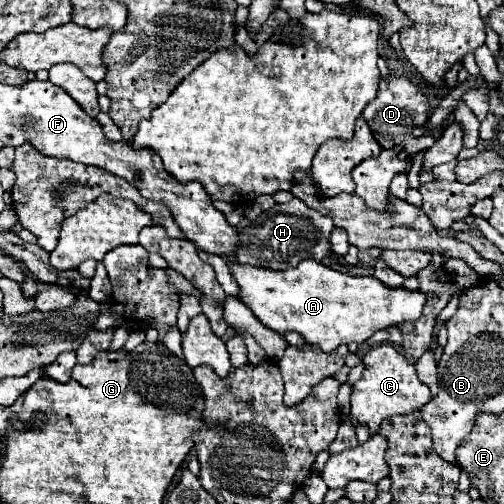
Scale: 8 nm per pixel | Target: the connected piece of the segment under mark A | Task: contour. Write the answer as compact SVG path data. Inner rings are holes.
M304 260L296 268L288 268L286 272L276 272L268 268L256 268L256 266L230 266L232 276L236 278L240 286L240 300L254 312L254 316L268 326L270 330L278 334L286 332L298 332L308 344L320 346L324 352L336 350L340 344L366 342L374 332L384 330L388 326L398 326L402 322L416 322L422 316L422 308L426 304L426 294L420 290L406 290L400 286L398 290L390 290L388 286L382 286L378 278L374 276L348 276L340 274L316 260Z

